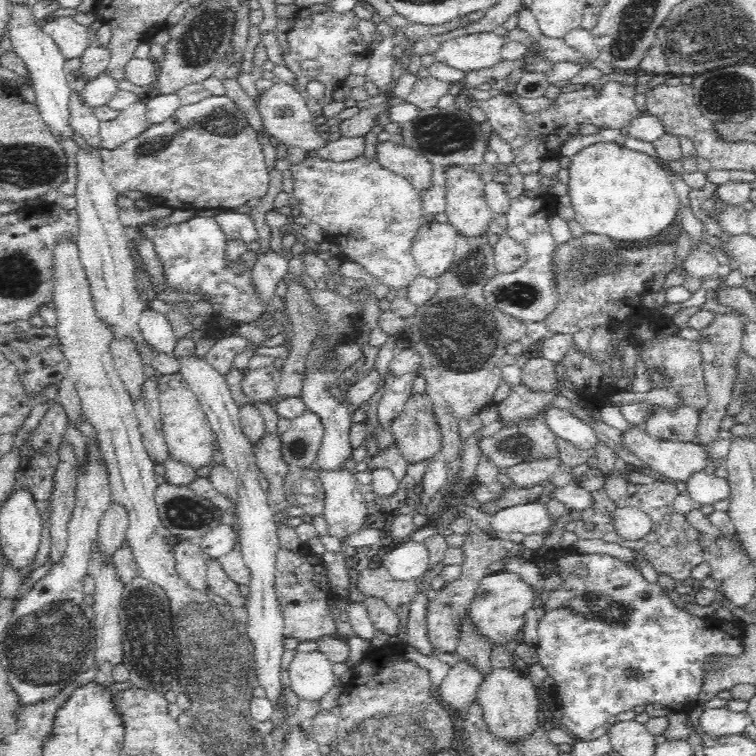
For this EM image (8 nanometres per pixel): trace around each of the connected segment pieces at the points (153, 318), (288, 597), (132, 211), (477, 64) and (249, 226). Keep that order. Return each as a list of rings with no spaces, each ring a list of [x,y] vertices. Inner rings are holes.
[[[145,309],[139,321],[145,344],[157,354],[173,356],[177,340],[168,317],[152,309]]]
[[[279,547],[277,560],[275,562],[274,584],[272,584],[272,589],[275,591],[280,606],[280,614],[284,615],[284,628],[282,630],[284,638],[296,638],[299,642],[304,642],[306,640],[317,641],[324,635],[334,635],[338,638],[342,638],[343,640],[348,640],[339,634],[336,628],[336,621],[329,616],[330,599],[336,594],[331,590],[327,571],[323,564],[323,557],[316,556],[316,554],[302,554],[301,556],[298,551],[294,552],[292,550],[284,549],[283,547]]]
[[[125,195],[117,196],[117,207],[119,220],[127,226],[139,227],[148,224],[154,219],[163,219],[169,217],[173,209],[155,204],[155,207],[149,206],[148,209],[139,209],[134,205],[134,199]]]
[[[501,31],[458,35],[443,42],[433,55],[436,61],[452,68],[477,71],[490,68],[502,60],[501,48],[505,39]]]
[[[220,210],[214,215],[220,225],[220,229],[226,235],[226,241],[240,240],[244,244],[250,244],[259,238],[254,227],[254,221],[249,214],[239,213],[233,210]]]

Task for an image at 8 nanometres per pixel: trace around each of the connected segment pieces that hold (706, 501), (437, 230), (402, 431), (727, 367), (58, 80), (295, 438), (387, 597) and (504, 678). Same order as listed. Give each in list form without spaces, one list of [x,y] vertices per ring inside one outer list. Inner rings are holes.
[[[700,472],[694,474],[687,482],[688,498],[701,506],[712,506],[730,494],[729,482],[725,478],[717,478],[714,475]]]
[[[423,222],[411,248],[419,275],[436,279],[450,269],[458,237],[458,231],[448,222]]]
[[[426,393],[413,395],[388,428],[408,464],[438,456],[440,429],[433,415],[433,403]]]
[[[733,310],[730,313],[719,313],[715,320],[706,326],[701,332],[700,345],[702,363],[704,366],[705,386],[708,390],[710,402],[706,408],[699,411],[700,422],[697,428],[697,435],[694,442],[703,447],[719,436],[720,421],[726,416],[726,409],[731,402],[731,394],[737,380],[738,356],[741,351],[741,342],[746,332],[746,324],[750,324],[750,317],[740,311]]]
[[[16,4],[14,7],[10,5],[5,36],[12,43],[13,51],[24,61],[28,69],[28,80],[35,90],[37,98],[35,105],[40,111],[42,121],[60,140],[64,137],[72,138],[75,131],[69,124],[68,102],[71,88],[63,69],[65,58],[57,44],[43,31],[42,22],[32,14],[32,7],[28,8],[28,4]]]
[[[306,408],[290,423],[290,428],[279,434],[284,461],[291,466],[313,468],[325,433],[320,416]]]
[[[382,566],[375,569],[367,567],[362,569],[361,574],[353,575],[358,580],[358,590],[362,590],[366,598],[380,598],[396,612],[401,620],[396,636],[403,638],[407,632],[409,611],[417,594],[416,582],[394,580],[390,571]]]
[[[511,667],[494,669],[479,684],[477,702],[482,710],[484,723],[496,739],[520,745],[542,724],[542,713],[538,708],[536,689],[530,675]]]

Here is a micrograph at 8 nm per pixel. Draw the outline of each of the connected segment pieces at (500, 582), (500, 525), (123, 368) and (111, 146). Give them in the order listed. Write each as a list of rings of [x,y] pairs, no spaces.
[[[506,570],[487,574],[478,584],[476,594],[468,610],[468,619],[478,635],[488,640],[490,645],[503,644],[514,639],[514,635],[521,631],[524,615],[534,608],[535,590],[517,573]]]
[[[528,503],[495,512],[490,516],[490,524],[497,535],[507,537],[511,532],[544,534],[554,521],[545,504]]]
[[[115,338],[110,344],[113,362],[118,376],[124,382],[124,387],[132,400],[138,399],[143,391],[142,386],[146,376],[143,372],[143,361],[138,350],[138,343],[135,338]]]
[[[142,97],[125,108],[116,120],[101,124],[98,133],[100,133],[102,149],[114,150],[151,128],[145,116],[145,99],[146,97]]]

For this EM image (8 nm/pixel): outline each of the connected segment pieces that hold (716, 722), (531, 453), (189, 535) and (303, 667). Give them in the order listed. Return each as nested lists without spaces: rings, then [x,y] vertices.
[[[725,707],[706,709],[699,717],[702,730],[714,738],[743,734],[752,722],[747,710],[736,712]]]
[[[538,416],[536,418],[520,418],[516,422],[506,422],[500,430],[489,437],[482,437],[478,441],[482,458],[486,458],[497,468],[508,468],[522,462],[535,459],[559,457],[559,451],[554,441],[555,434],[549,429],[546,421]]]
[[[164,482],[154,490],[154,500],[162,525],[168,529],[171,536],[198,542],[211,528],[220,524],[220,518],[225,512],[214,506],[212,502],[192,492],[186,485],[176,486]]]
[[[318,649],[312,652],[296,651],[288,666],[290,689],[304,700],[318,700],[335,686],[333,662]]]

